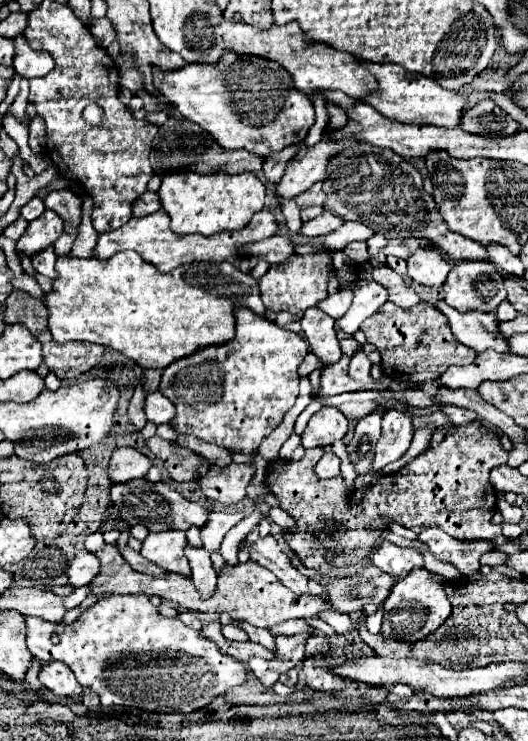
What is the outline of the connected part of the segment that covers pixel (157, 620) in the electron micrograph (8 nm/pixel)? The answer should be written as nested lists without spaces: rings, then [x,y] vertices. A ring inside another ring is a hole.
[[[109,596],[87,608],[75,622],[45,622],[43,618],[25,616],[27,646],[33,656],[47,664],[49,660],[65,662],[77,676],[81,686],[91,688],[99,694],[101,706],[125,706],[125,698],[117,690],[109,690],[105,682],[105,670],[113,666],[125,666],[125,662],[147,662],[147,654],[185,654],[185,658],[205,658],[205,662],[217,662],[217,694],[239,686],[247,676],[245,662],[219,652],[219,648],[209,642],[203,634],[187,628],[177,618],[165,618],[149,602],[149,596]]]

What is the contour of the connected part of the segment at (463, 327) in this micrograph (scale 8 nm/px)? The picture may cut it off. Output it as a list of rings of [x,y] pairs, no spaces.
[[[437,300],[433,306],[441,310],[461,344],[467,344],[475,352],[483,352],[487,348],[495,348],[497,352],[507,352],[507,340],[497,332],[497,320],[493,314],[461,314],[451,306],[445,306],[443,300]]]

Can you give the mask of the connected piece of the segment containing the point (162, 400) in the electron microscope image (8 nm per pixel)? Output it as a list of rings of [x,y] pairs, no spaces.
[[[157,390],[157,392],[151,392],[147,396],[147,402],[145,402],[145,414],[147,414],[147,420],[153,422],[153,424],[165,424],[173,418],[175,414],[175,406]]]

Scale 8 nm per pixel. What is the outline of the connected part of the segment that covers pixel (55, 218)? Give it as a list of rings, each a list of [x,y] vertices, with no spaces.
[[[45,210],[41,218],[35,218],[33,222],[29,222],[25,234],[17,240],[15,250],[21,250],[31,256],[51,246],[61,234],[63,234],[63,220],[53,210]]]

